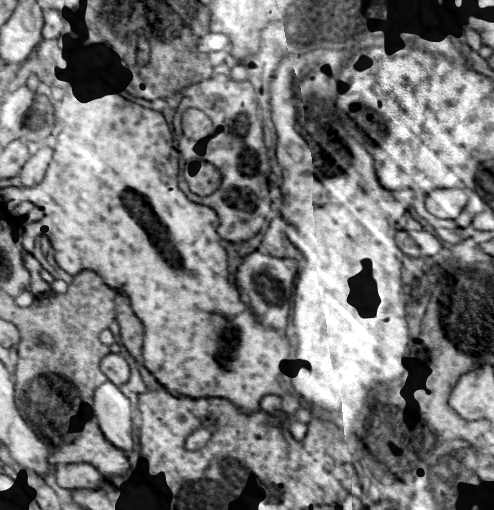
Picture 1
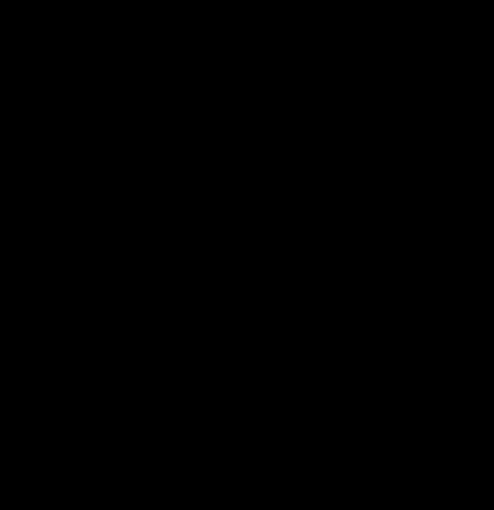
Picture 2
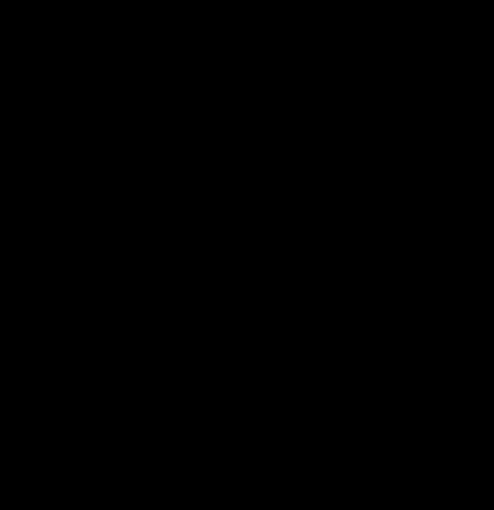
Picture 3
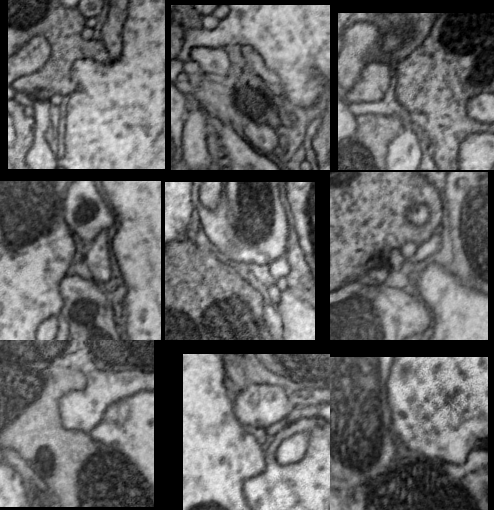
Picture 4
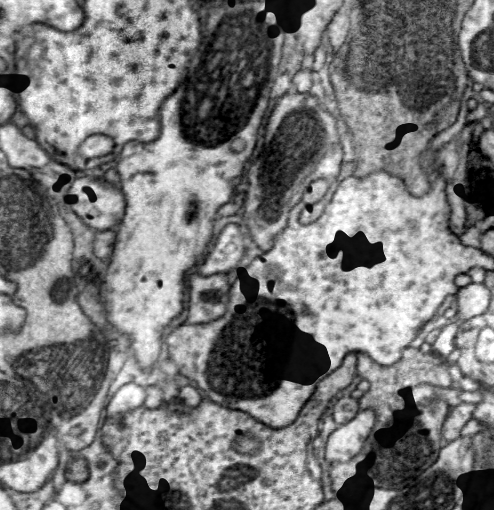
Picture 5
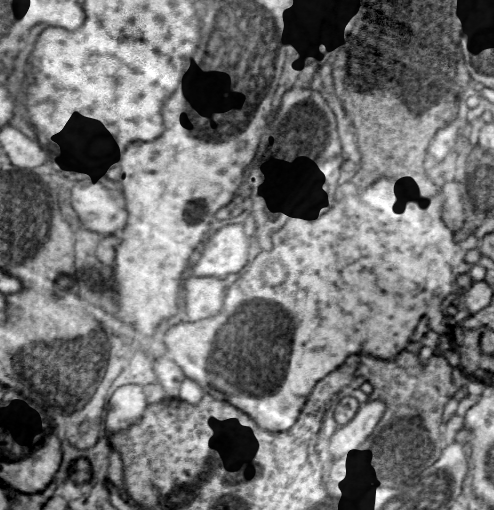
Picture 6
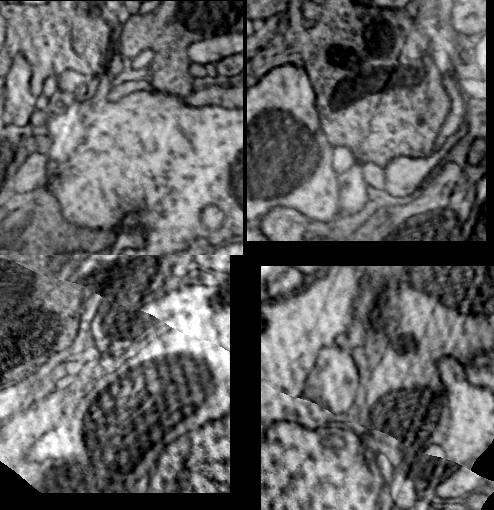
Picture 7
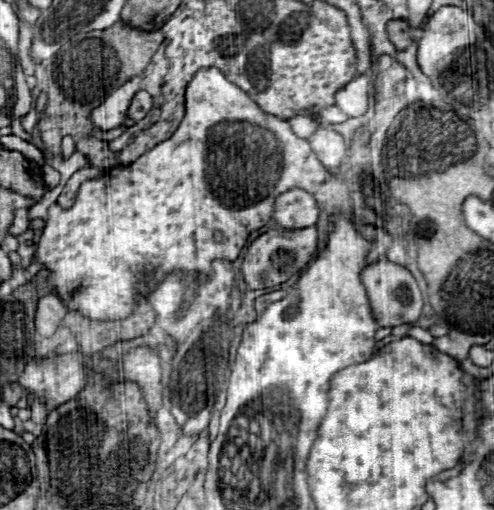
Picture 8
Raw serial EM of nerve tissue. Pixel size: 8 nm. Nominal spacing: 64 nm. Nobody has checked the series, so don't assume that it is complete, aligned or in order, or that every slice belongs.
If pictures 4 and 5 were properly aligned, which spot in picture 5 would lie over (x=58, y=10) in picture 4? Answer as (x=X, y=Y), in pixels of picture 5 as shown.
(x=376, y=421)

